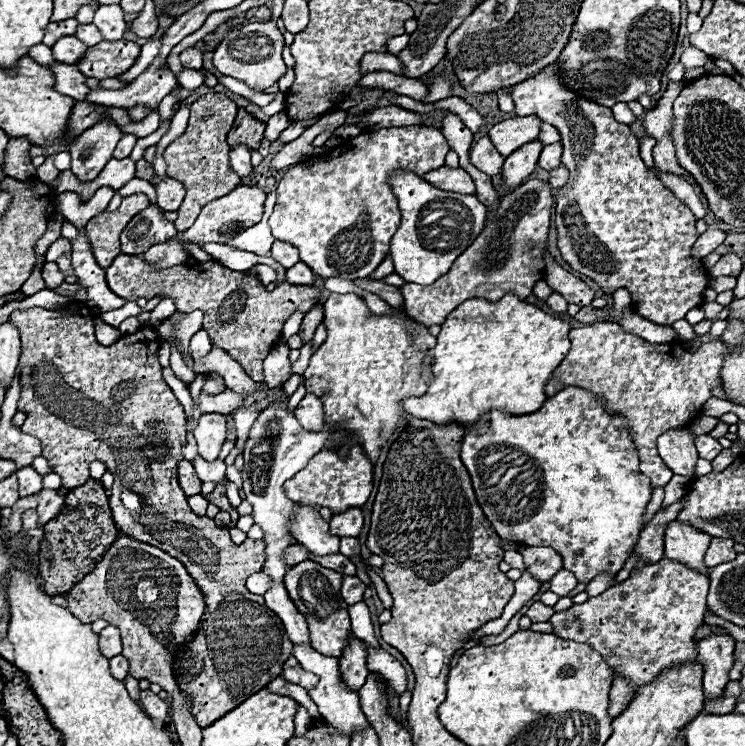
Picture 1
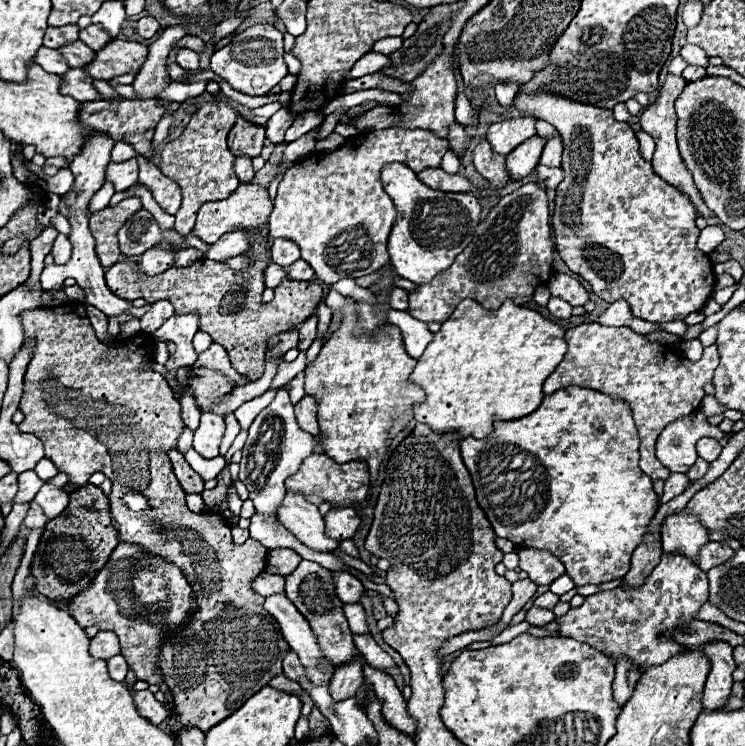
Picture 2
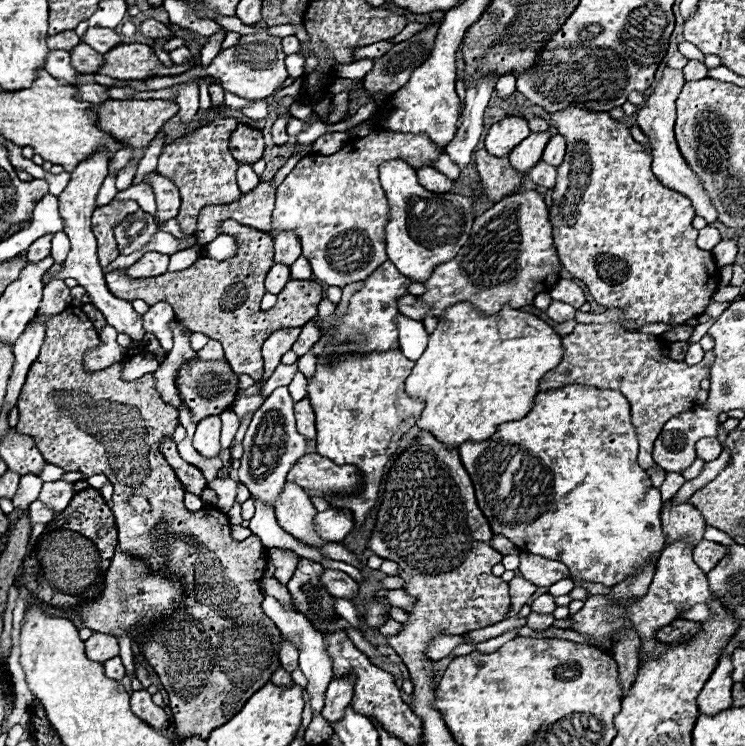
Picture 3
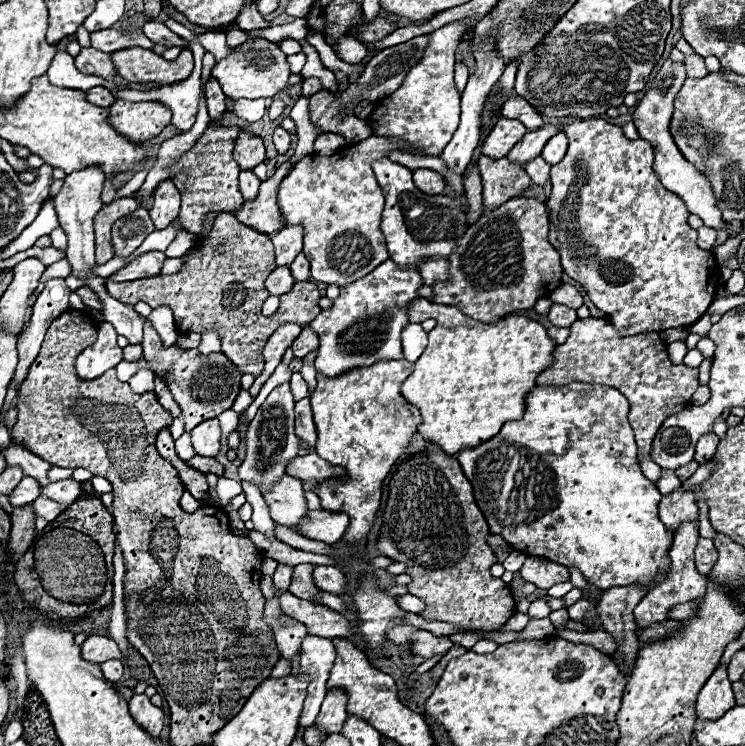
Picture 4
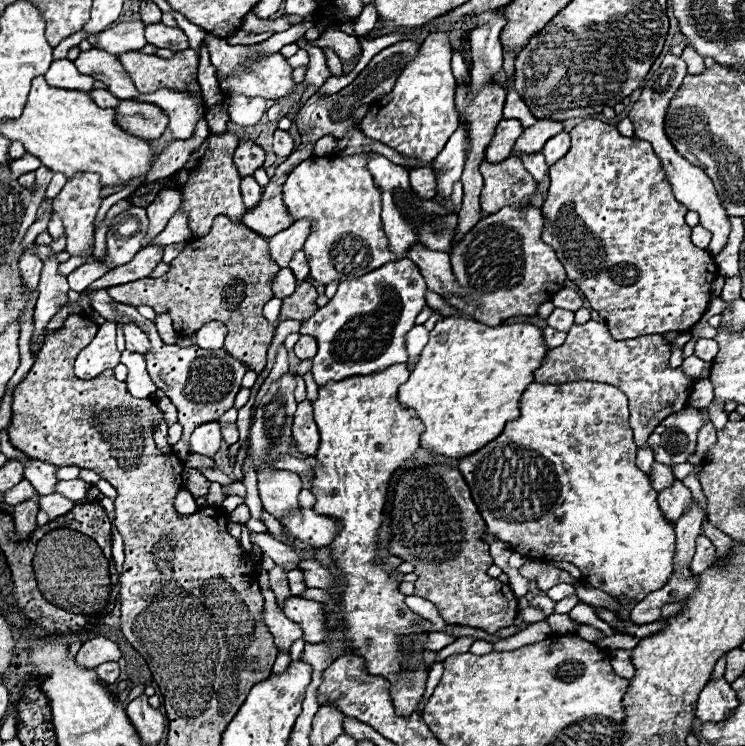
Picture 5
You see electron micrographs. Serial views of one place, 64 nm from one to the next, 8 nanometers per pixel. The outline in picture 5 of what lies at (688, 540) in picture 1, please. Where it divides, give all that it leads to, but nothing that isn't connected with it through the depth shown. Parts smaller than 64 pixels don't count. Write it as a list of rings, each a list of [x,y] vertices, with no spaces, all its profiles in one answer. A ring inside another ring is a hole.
[[[674,480],[674,484],[670,488],[666,488],[658,494],[658,506],[662,510],[662,516],[668,522],[678,520],[688,510],[690,502],[692,502],[692,494],[680,480]]]

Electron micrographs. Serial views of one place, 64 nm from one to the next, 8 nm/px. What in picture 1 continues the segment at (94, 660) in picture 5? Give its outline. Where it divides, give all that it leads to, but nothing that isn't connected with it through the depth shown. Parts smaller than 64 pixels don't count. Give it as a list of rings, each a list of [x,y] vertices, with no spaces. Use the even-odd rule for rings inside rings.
[[[106,626],[100,632],[100,652],[108,658],[116,656],[122,652],[122,642],[120,642],[120,630],[116,626]]]

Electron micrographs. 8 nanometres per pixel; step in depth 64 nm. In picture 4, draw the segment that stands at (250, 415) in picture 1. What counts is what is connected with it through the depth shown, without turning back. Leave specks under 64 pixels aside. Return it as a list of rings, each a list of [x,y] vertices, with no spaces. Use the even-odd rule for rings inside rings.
[[[242,390],[240,394],[238,394],[238,398],[236,398],[236,402],[234,402],[234,406],[232,406],[232,410],[234,412],[238,412],[238,414],[242,414],[250,404],[254,402],[254,398],[248,394],[248,390]]]

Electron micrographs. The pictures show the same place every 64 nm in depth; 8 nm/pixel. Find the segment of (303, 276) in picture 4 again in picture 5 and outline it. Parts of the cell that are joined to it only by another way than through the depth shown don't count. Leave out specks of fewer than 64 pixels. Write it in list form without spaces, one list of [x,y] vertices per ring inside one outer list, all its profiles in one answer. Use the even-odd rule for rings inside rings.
[[[302,250],[294,254],[294,258],[290,260],[290,268],[292,268],[292,272],[294,272],[294,276],[296,276],[296,280],[298,280],[298,282],[306,280],[306,276],[308,276],[310,268],[308,268],[308,262],[306,262],[306,256],[304,256],[304,252],[302,252]]]

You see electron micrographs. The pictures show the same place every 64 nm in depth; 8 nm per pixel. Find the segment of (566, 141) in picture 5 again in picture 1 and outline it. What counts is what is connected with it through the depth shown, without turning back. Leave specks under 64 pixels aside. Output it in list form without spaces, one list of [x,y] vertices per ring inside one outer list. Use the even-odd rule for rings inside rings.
[[[556,142],[556,144],[544,146],[544,150],[540,154],[540,160],[538,160],[538,166],[544,168],[544,170],[554,170],[560,164],[562,164],[562,144]]]

